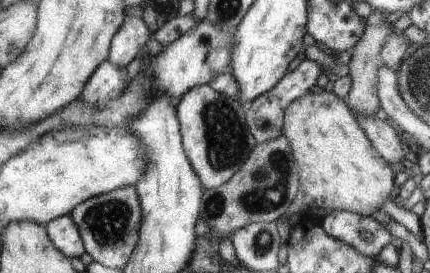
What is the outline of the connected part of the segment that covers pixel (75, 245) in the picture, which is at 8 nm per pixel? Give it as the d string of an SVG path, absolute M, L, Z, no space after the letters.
M68 214L58 216L44 225L53 246L66 257L79 257L80 254L83 254L84 246L79 231Z

